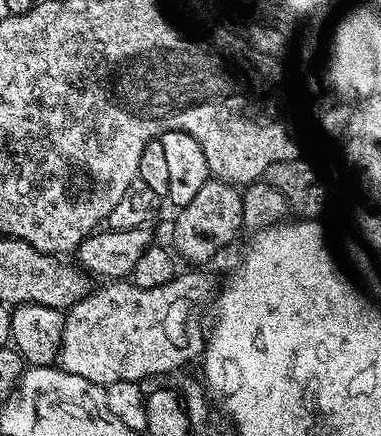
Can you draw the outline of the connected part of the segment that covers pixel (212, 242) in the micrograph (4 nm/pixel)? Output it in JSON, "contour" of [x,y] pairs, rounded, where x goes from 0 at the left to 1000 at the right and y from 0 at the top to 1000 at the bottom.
{"contour":[[[546,411],[535,420],[535,429],[525,429],[525,438],[507,452],[504,466],[493,466],[480,479],[465,482],[462,495],[467,500],[457,507],[454,578],[467,589],[470,585],[478,587],[499,606],[499,612],[530,612],[538,599],[556,596],[622,539],[625,525],[630,528],[635,516],[635,454],[622,431],[575,420],[562,411]]]}

